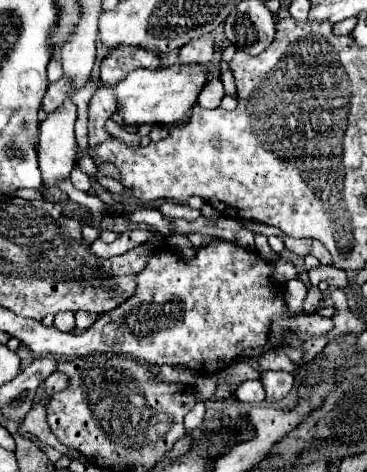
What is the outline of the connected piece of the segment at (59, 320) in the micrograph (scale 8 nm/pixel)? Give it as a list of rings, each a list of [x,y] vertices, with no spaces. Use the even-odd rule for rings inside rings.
[[[63,311],[55,315],[55,327],[59,331],[71,331],[75,329],[75,311]]]

